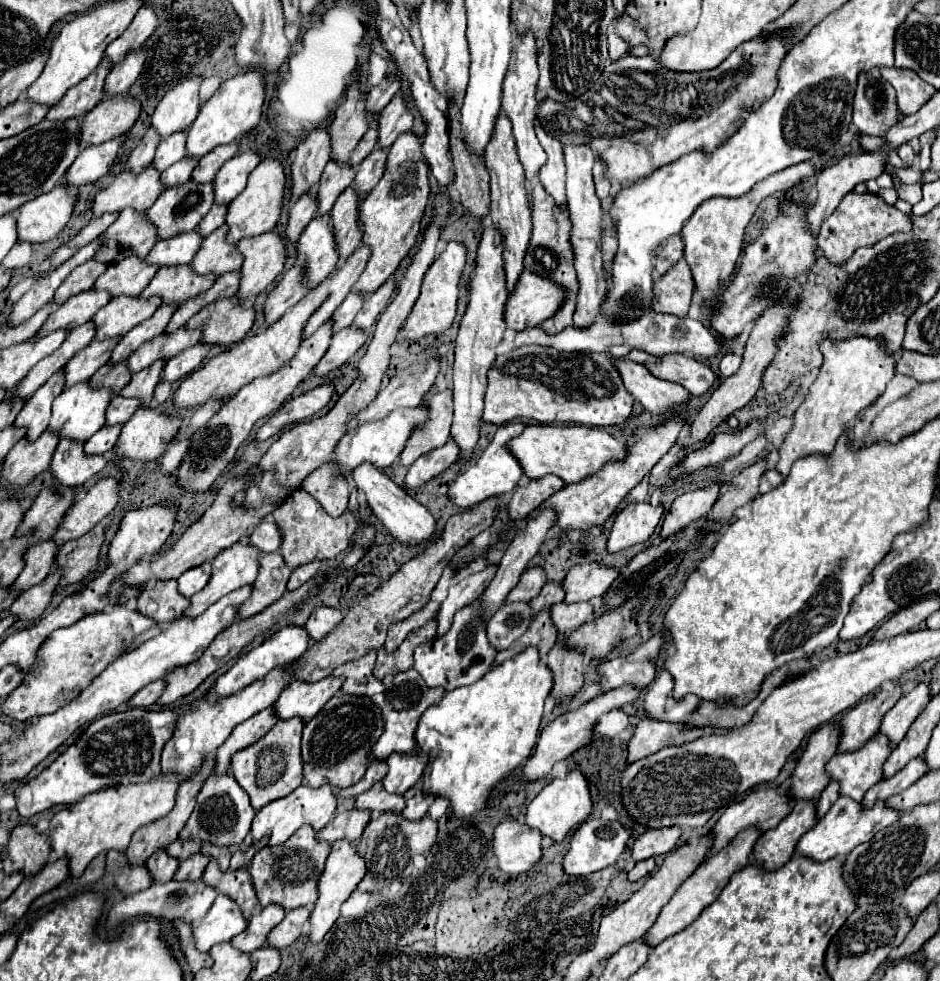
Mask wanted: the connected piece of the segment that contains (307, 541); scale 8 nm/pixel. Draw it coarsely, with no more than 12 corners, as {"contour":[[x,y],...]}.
{"contour":[[295,491],[273,519],[289,569],[335,559],[349,547],[359,513],[333,519]]}

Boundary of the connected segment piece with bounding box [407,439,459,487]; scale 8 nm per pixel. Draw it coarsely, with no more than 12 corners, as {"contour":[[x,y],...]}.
{"contour":[[453,439],[419,457],[407,487],[421,487],[443,473],[459,455]]}

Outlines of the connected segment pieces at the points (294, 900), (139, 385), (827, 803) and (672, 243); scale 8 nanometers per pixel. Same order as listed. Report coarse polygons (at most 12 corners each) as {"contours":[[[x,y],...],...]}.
{"contours":[[[303,825],[253,857],[259,905],[313,907],[331,845]],[[165,361],[133,373],[121,389],[123,397],[139,397],[149,405]],[[839,783],[823,789],[817,801],[817,817],[823,817],[837,799]],[[671,235],[657,253],[653,279],[683,257],[681,235]]]}

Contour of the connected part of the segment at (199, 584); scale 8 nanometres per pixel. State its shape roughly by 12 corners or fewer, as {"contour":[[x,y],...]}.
{"contour":[[211,563],[185,571],[177,579],[183,597],[195,595],[211,577]]}

